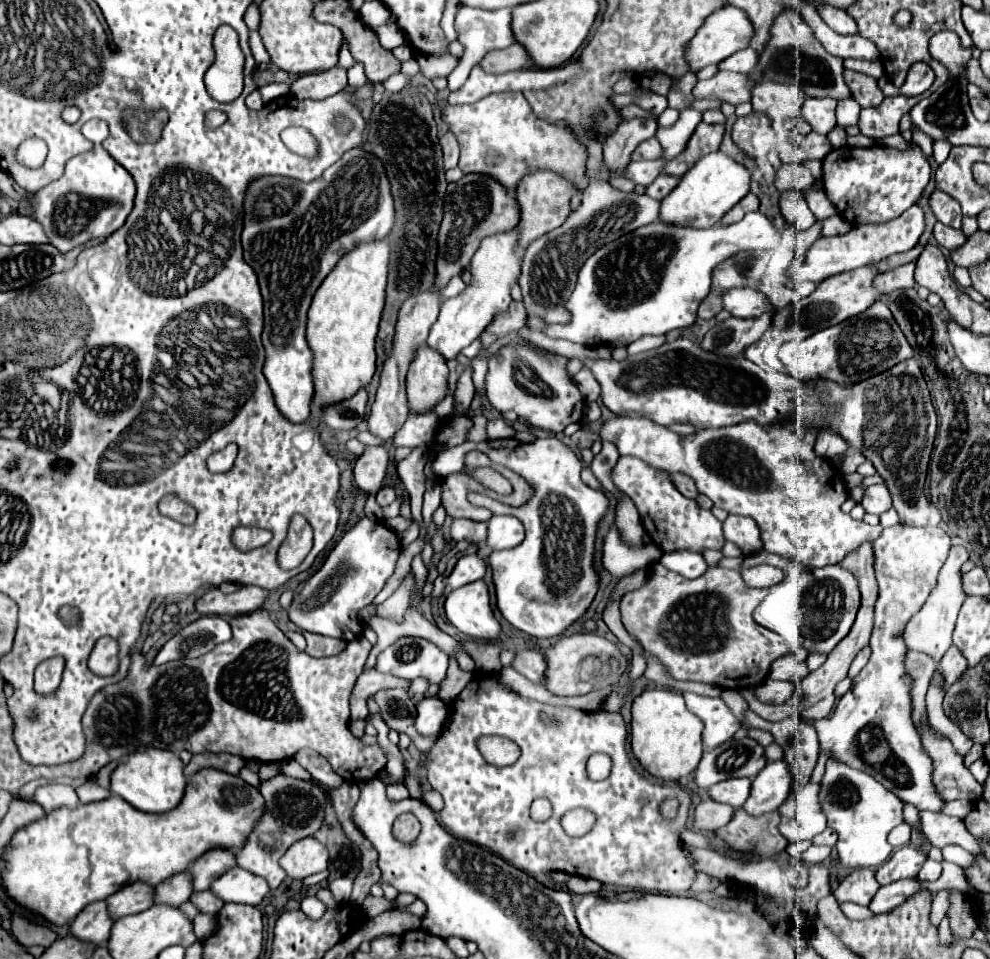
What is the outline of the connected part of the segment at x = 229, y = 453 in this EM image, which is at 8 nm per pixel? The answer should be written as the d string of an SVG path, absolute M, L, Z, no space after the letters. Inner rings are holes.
M229 443L225 449L221 449L219 453L213 453L207 459L207 467L211 472L225 473L233 467L235 457L237 457L237 445Z

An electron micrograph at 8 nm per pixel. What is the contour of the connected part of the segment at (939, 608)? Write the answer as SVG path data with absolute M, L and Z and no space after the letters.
M951 547L951 553L949 553L949 559L945 561L945 565L941 567L941 573L939 573L939 579L937 579L937 585L933 587L931 595L927 597L925 605L921 607L921 611L907 623L905 627L905 633L903 633L903 639L907 643L907 649L909 651L921 651L929 657L933 657L935 661L935 671L933 671L933 683L937 687L945 687L945 681L943 681L943 675L939 671L939 661L943 659L945 651L949 649L951 645L951 633L953 633L953 627L955 627L955 619L957 619L957 613L965 601L965 593L961 589L961 565L969 559L969 553L965 547Z

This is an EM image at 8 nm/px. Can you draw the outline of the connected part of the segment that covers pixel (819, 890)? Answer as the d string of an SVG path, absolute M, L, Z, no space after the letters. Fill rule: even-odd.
M811 865L807 889L811 895L815 895L815 899L829 895L829 871L823 865Z

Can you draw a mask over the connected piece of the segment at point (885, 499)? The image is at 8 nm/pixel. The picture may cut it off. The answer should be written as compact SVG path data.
M871 485L871 487L867 487L861 505L865 507L867 513L881 515L883 511L891 509L891 493L885 485Z

